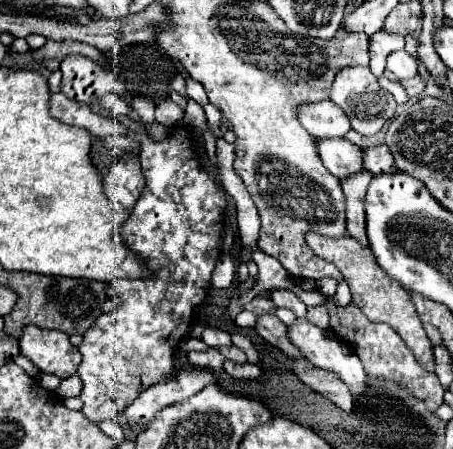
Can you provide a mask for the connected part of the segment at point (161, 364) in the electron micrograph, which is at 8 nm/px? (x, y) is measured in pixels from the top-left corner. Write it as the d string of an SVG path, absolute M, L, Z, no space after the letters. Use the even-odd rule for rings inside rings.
M179 126L175 128L165 140L157 142L149 138L145 132L129 130L127 136L141 144L139 162L145 176L145 188L135 202L127 222L119 224L115 228L115 236L131 250L135 252L141 262L153 272L153 276L143 280L115 280L109 284L109 296L113 300L123 300L115 304L115 310L111 314L101 314L93 326L83 334L83 342L79 346L79 352L83 354L83 360L79 364L77 374L83 380L83 414L91 418L91 422L101 422L105 418L113 418L117 410L123 410L143 388L149 388L151 384L163 382L173 376L173 352L183 336L189 332L189 322L193 318L193 310L197 304L203 302L209 286L211 286L211 274L215 268L219 252L219 238L223 230L223 214L227 208L225 192L217 186L217 182L201 168L197 158L191 150L191 138L189 130Z

